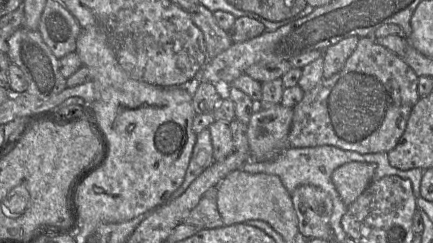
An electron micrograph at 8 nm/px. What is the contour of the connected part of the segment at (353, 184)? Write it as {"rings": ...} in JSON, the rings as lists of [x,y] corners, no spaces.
{"rings":[[[352,161],[332,172],[331,181],[345,205],[352,204],[370,185],[374,171],[372,163]]]}

